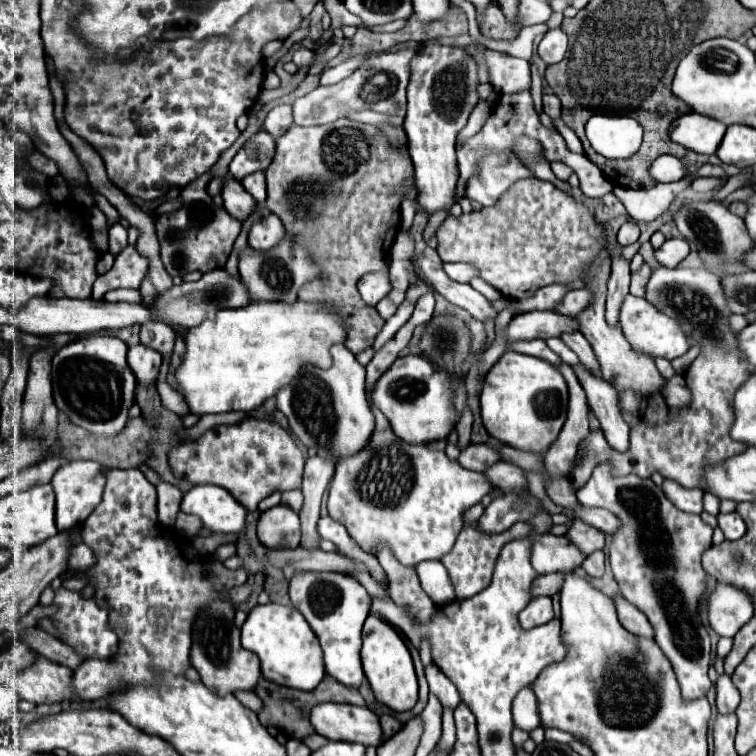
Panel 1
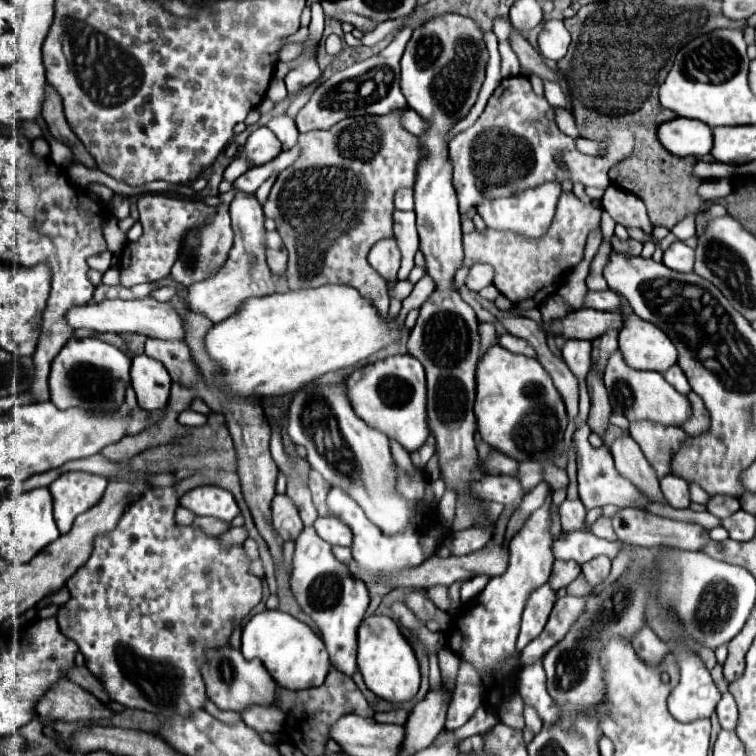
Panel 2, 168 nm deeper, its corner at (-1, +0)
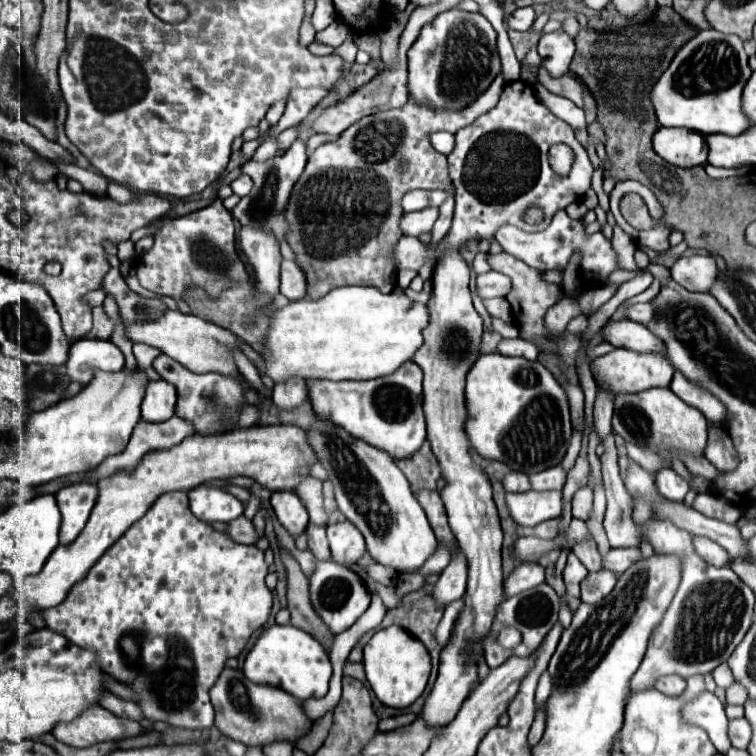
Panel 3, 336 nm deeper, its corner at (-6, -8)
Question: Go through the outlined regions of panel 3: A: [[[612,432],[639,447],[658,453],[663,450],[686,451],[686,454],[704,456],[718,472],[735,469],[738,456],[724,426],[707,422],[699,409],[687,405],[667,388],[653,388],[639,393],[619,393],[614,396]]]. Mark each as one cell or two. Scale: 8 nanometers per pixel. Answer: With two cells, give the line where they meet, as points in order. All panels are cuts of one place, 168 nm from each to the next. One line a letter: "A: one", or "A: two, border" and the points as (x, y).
A: two, border (709, 423), (707, 425), (706, 442), (703, 446), (704, 455)

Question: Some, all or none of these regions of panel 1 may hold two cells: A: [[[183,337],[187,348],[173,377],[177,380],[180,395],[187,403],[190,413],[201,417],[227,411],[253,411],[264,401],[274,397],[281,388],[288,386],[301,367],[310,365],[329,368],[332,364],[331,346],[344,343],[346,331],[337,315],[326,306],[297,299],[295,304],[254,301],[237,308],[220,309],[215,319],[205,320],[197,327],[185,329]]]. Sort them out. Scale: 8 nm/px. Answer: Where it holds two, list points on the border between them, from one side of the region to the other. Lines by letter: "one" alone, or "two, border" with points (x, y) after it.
A: one

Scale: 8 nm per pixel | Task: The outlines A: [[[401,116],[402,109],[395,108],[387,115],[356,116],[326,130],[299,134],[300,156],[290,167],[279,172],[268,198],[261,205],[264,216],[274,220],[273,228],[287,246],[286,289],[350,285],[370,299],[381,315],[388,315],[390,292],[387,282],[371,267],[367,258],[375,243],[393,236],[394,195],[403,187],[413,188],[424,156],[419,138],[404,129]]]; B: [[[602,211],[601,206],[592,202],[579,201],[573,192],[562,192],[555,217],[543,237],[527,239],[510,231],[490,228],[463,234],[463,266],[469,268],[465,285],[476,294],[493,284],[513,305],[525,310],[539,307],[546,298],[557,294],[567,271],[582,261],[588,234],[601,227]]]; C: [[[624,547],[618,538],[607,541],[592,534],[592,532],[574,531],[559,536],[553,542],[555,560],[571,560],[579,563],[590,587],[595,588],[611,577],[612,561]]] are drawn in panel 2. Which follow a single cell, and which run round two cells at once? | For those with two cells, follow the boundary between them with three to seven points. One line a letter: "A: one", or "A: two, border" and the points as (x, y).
A: one
B: two, border (469, 268), (477, 262), (490, 264), (494, 268), (493, 283)
C: two, border (612, 560), (604, 554), (599, 554), (584, 562), (581, 566)

